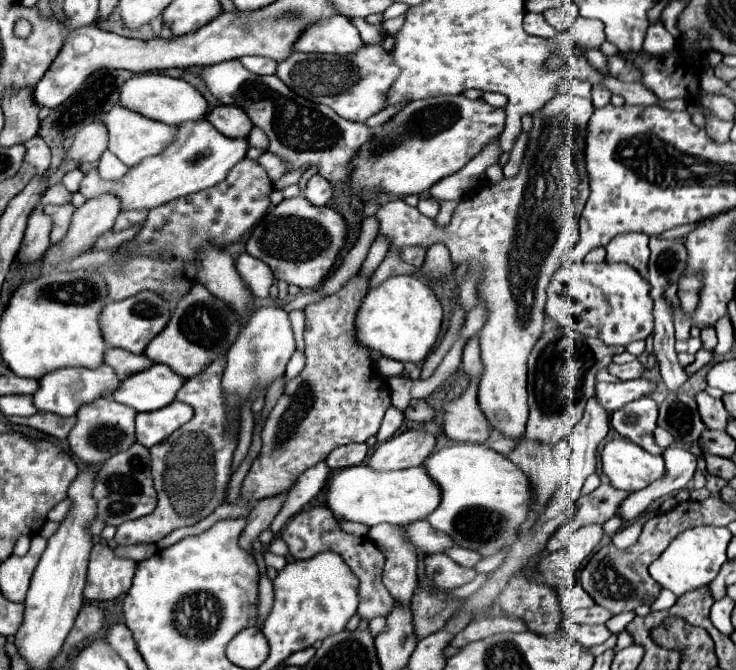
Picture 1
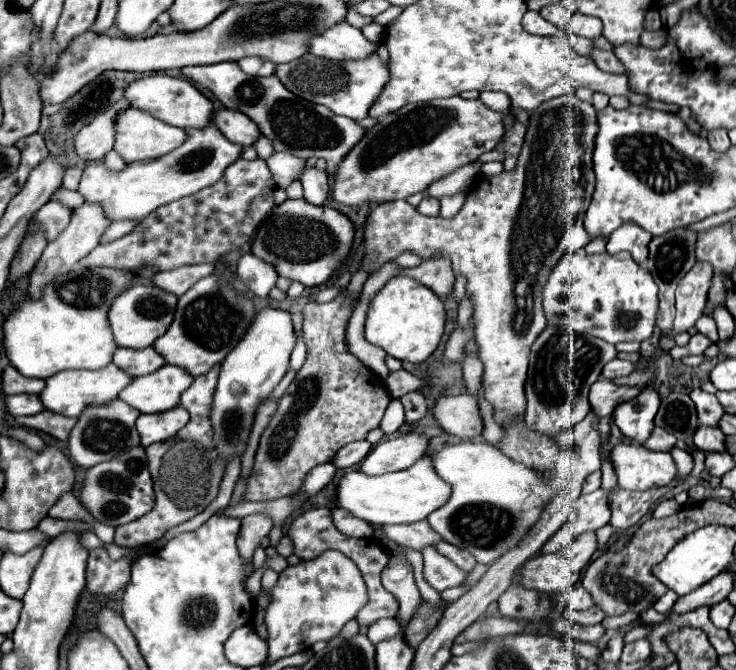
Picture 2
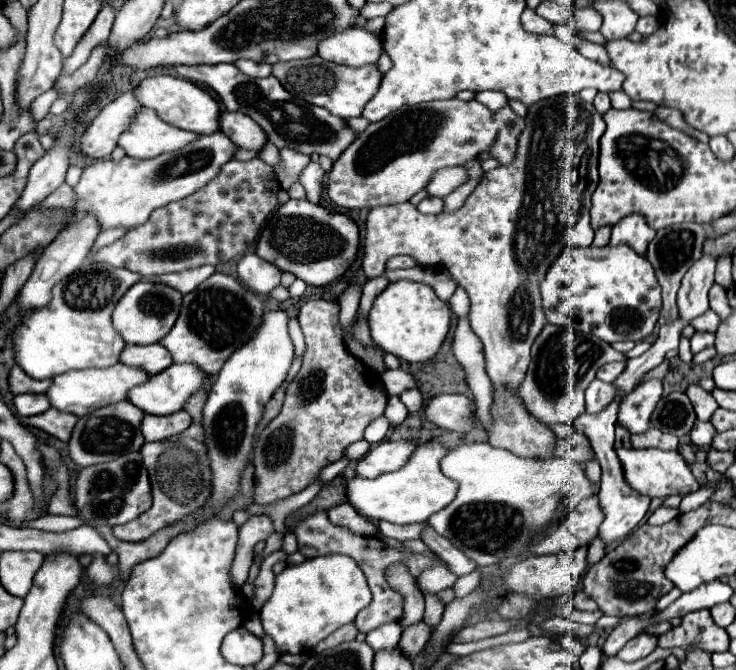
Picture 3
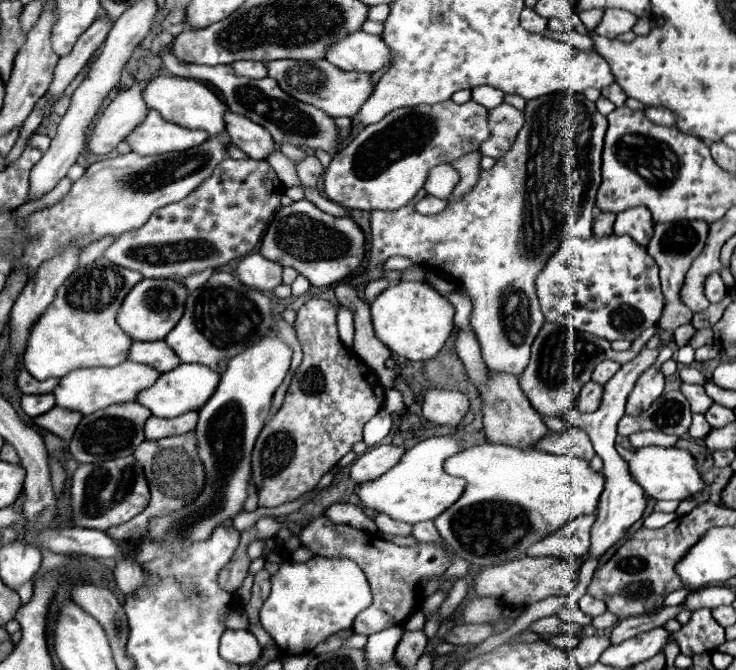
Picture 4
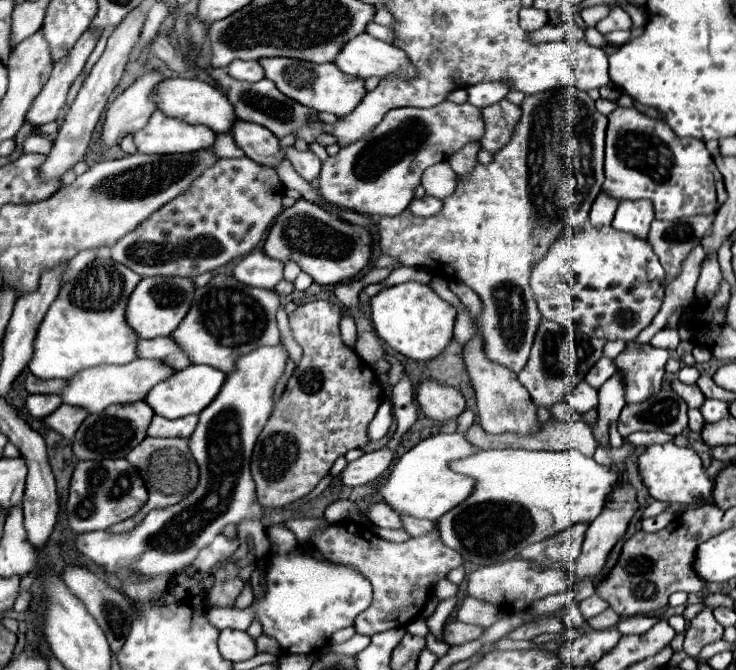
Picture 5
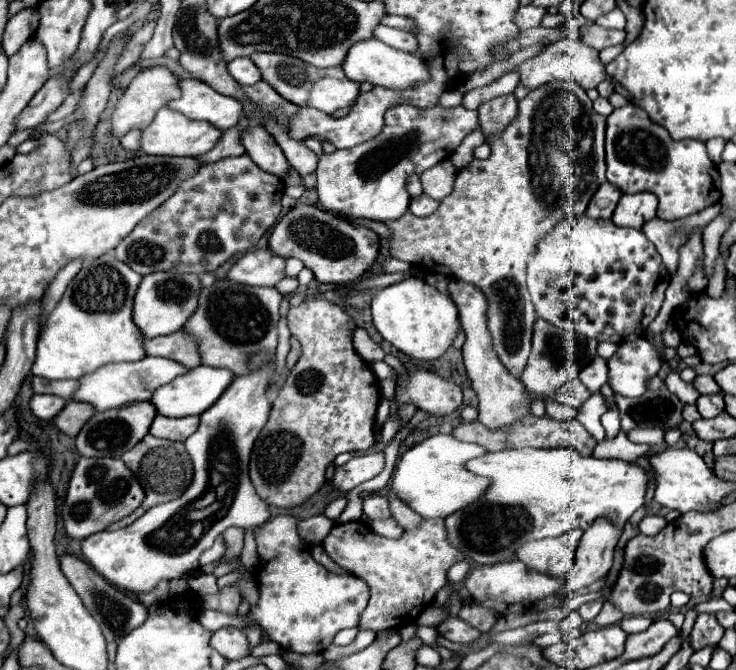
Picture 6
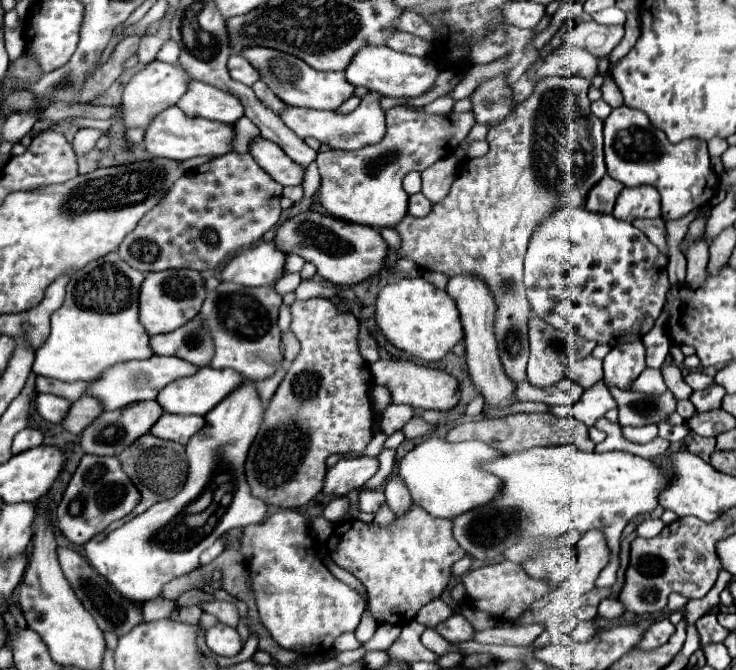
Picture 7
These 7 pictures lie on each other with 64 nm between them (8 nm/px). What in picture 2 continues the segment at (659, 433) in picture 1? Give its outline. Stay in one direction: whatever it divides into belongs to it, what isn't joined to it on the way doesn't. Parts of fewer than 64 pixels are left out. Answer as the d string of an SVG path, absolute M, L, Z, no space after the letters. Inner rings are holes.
M655 427L654 432L650 434L650 438L642 446L644 448L654 448L654 450L672 450L676 446L676 436Z

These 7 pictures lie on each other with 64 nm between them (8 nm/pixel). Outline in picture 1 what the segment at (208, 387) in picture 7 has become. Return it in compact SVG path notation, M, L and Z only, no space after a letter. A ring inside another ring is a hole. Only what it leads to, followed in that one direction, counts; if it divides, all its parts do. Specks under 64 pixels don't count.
M156 364L144 372L138 372L136 376L126 378L112 394L112 398L128 406L148 406L148 410L136 412L152 412L174 402L176 392L182 388L184 382L186 378L176 374L172 368Z

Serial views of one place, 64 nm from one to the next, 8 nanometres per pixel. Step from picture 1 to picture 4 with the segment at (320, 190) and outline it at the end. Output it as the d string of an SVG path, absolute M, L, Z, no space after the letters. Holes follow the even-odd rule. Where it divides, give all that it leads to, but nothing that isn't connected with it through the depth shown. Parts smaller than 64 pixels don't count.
M308 154L304 160L300 160L300 162L296 164L296 170L298 170L300 180L302 180L306 186L310 186L310 188L316 188L316 186L318 186L318 178L320 178L320 174L324 172L320 160L318 160L314 154Z

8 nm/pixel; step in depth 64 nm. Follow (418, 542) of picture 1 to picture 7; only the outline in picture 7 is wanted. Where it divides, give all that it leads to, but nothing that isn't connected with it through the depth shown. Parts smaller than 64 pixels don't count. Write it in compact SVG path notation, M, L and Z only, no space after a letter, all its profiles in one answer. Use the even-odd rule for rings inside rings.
M360 490L358 492L358 506L362 512L376 512L378 506L384 502L382 490Z

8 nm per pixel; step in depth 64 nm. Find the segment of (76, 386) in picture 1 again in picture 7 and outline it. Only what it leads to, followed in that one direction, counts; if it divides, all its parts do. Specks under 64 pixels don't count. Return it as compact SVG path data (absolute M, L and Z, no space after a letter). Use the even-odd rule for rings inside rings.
M152 356L148 360L130 360L130 362L122 362L116 364L112 368L108 368L96 382L88 384L88 392L90 396L96 396L106 410L120 410L128 404L134 402L142 402L142 400L156 400L156 396L160 394L160 390L174 382L176 378L184 378L184 376L192 376L196 374L200 368L180 360L176 356Z

